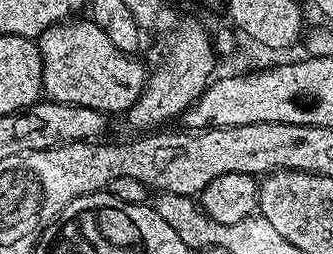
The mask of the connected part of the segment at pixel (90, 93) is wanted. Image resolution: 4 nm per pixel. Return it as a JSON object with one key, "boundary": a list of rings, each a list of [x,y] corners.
{"boundary":[[[82,19],[48,27],[36,38],[42,56],[42,92],[56,103],[90,107],[107,115],[125,114],[146,86],[146,66],[137,56],[121,53],[94,21],[78,20]]]}

